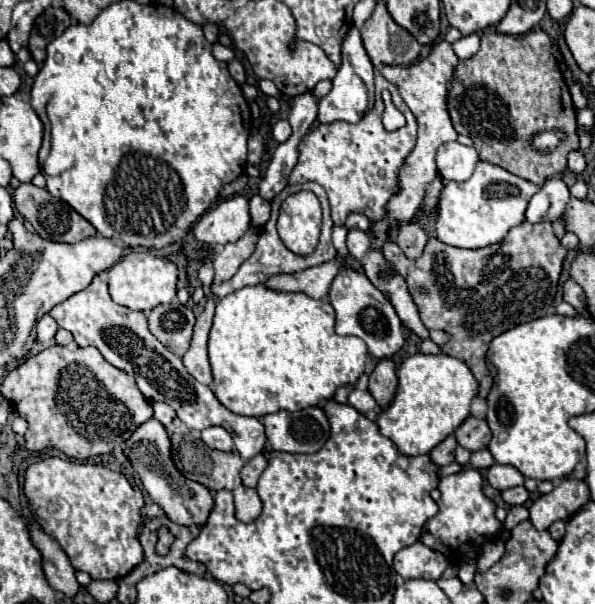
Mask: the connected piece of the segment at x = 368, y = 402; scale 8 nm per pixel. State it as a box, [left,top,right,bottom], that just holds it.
[349,387,375,413]

